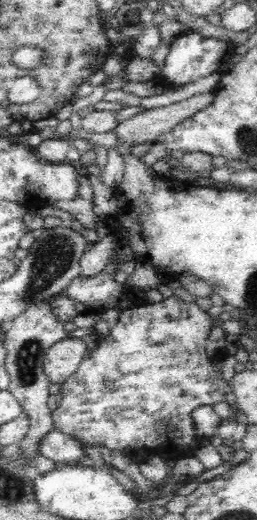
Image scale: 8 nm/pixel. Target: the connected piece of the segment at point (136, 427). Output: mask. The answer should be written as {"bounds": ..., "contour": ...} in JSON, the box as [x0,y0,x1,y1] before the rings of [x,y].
{"bounds":[51,268,235,464],"contour":[[[113,268],[89,276],[79,274],[63,290],[63,294],[75,300],[75,304],[85,304],[89,312],[103,314],[107,310],[117,310],[119,318],[117,324],[111,326],[109,334],[101,338],[93,350],[83,354],[77,370],[59,386],[61,400],[57,400],[59,406],[51,412],[53,430],[75,438],[85,448],[97,450],[103,446],[121,456],[131,456],[137,464],[147,462],[151,456],[177,462],[179,458],[193,456],[199,446],[209,442],[203,438],[203,434],[199,434],[193,414],[205,406],[213,408],[217,402],[235,404],[235,390],[233,384],[225,380],[221,364],[215,362],[213,356],[209,356],[205,350],[207,330],[213,326],[213,322],[201,312],[197,304],[185,302],[177,296],[169,296],[159,304],[151,304],[147,298],[133,298],[131,292],[137,292],[137,288],[119,284],[115,280]]]}

